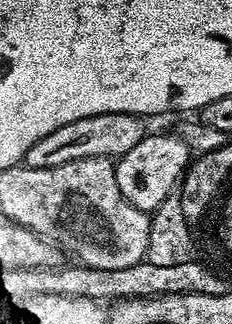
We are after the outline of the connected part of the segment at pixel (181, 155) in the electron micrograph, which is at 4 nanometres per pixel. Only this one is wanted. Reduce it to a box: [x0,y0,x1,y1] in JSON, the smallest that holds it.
[115,132,193,215]

